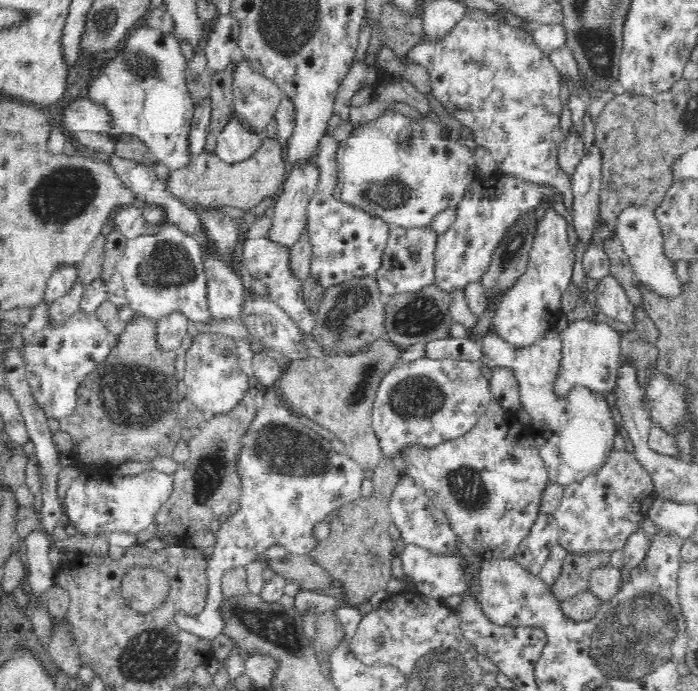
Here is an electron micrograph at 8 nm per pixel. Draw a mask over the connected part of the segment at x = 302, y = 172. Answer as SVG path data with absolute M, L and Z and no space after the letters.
M312 161L307 165L294 165L288 168L288 173L284 184L282 184L275 202L272 204L274 208L274 216L272 218L272 228L268 232L266 238L270 241L290 249L294 243L302 236L307 228L307 210L306 206L309 198L314 194L314 186L316 186L316 174L318 167L316 161Z

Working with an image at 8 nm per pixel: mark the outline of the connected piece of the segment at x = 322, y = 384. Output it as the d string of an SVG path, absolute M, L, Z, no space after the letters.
M388 339L376 340L364 352L352 356L321 354L310 359L292 361L283 371L276 387L288 407L296 414L304 414L319 422L345 444L345 452L363 471L374 470L384 457L373 429L371 412L380 380L400 362L403 348Z

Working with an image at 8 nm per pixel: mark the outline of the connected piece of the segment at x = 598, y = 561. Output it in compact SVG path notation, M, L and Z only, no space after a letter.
M567 553L562 562L560 576L551 584L553 595L562 602L589 588L593 570L603 567L611 558L609 553Z

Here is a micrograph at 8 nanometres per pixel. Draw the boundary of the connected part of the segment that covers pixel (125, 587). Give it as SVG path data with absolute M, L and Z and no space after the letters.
M136 566L120 578L123 602L137 614L150 614L159 609L170 592L169 576L159 566Z

